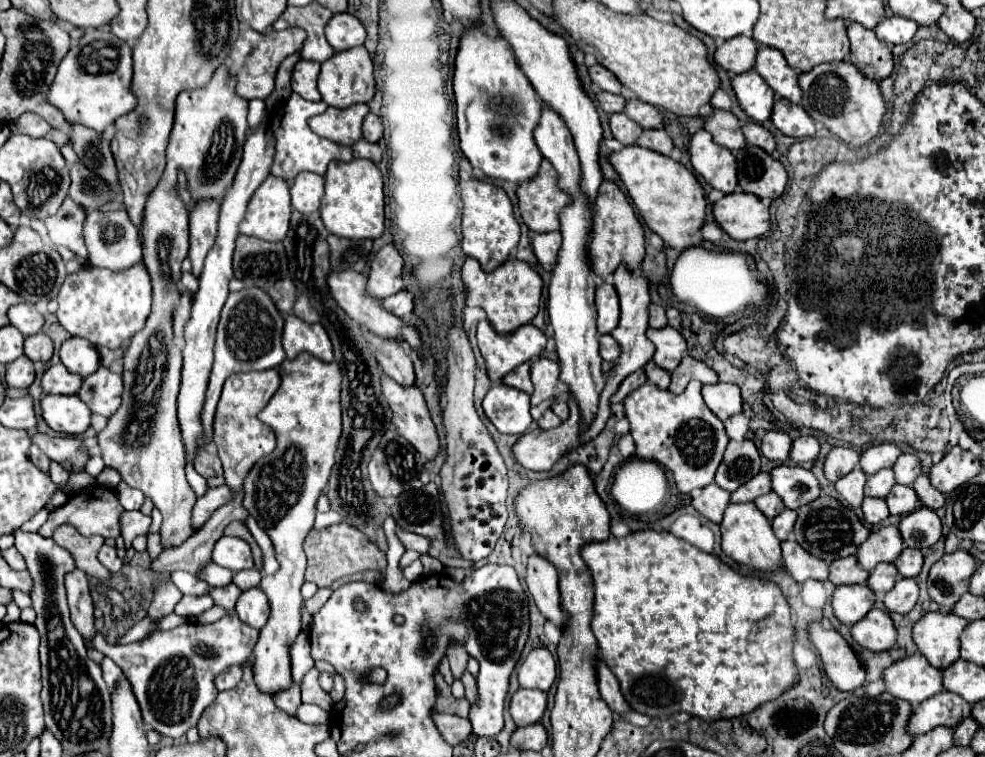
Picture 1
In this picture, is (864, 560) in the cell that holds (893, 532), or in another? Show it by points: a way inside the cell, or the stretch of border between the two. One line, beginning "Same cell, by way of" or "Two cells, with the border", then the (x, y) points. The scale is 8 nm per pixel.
Same cell, by way of (892, 539)

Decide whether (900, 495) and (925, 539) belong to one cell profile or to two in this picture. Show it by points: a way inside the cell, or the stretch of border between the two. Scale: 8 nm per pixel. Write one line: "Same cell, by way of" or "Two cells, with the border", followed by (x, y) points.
Two cells, with the border (902, 517), (905, 517), (908, 513), (913, 512), (913, 510), (916, 510), (918, 507), (921, 506)

